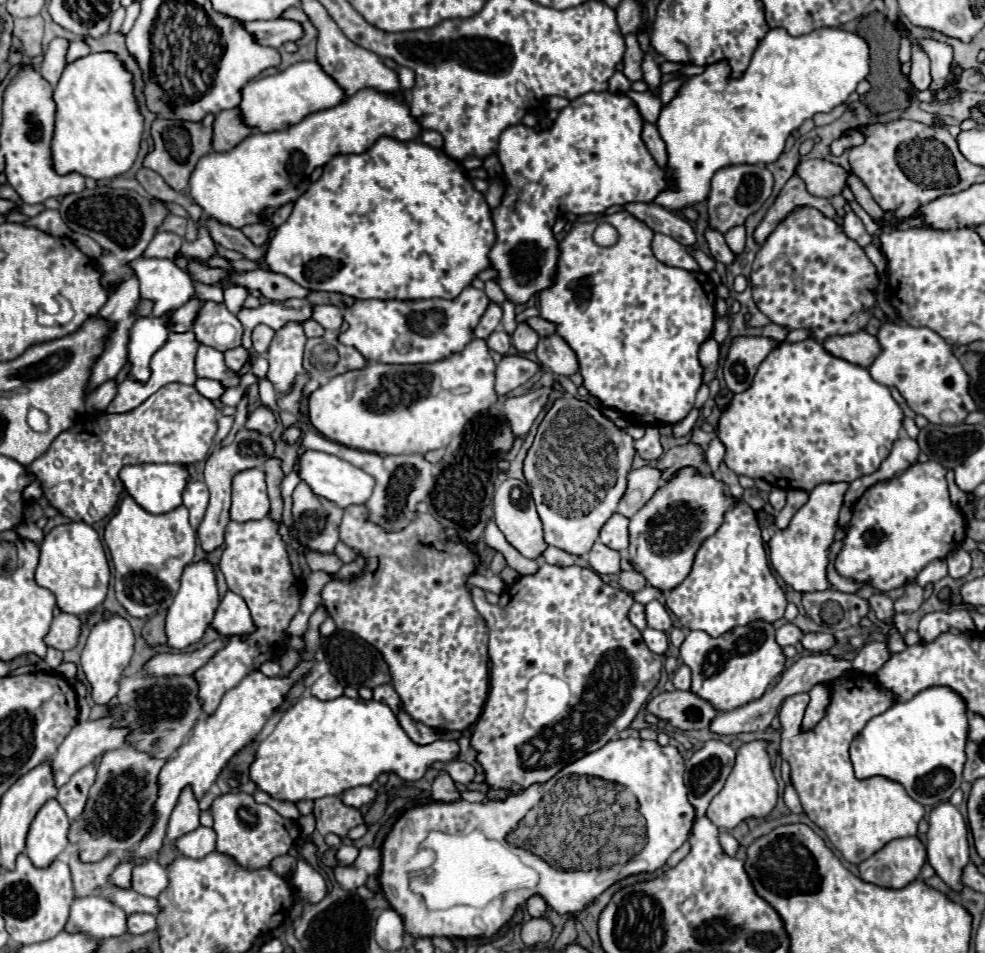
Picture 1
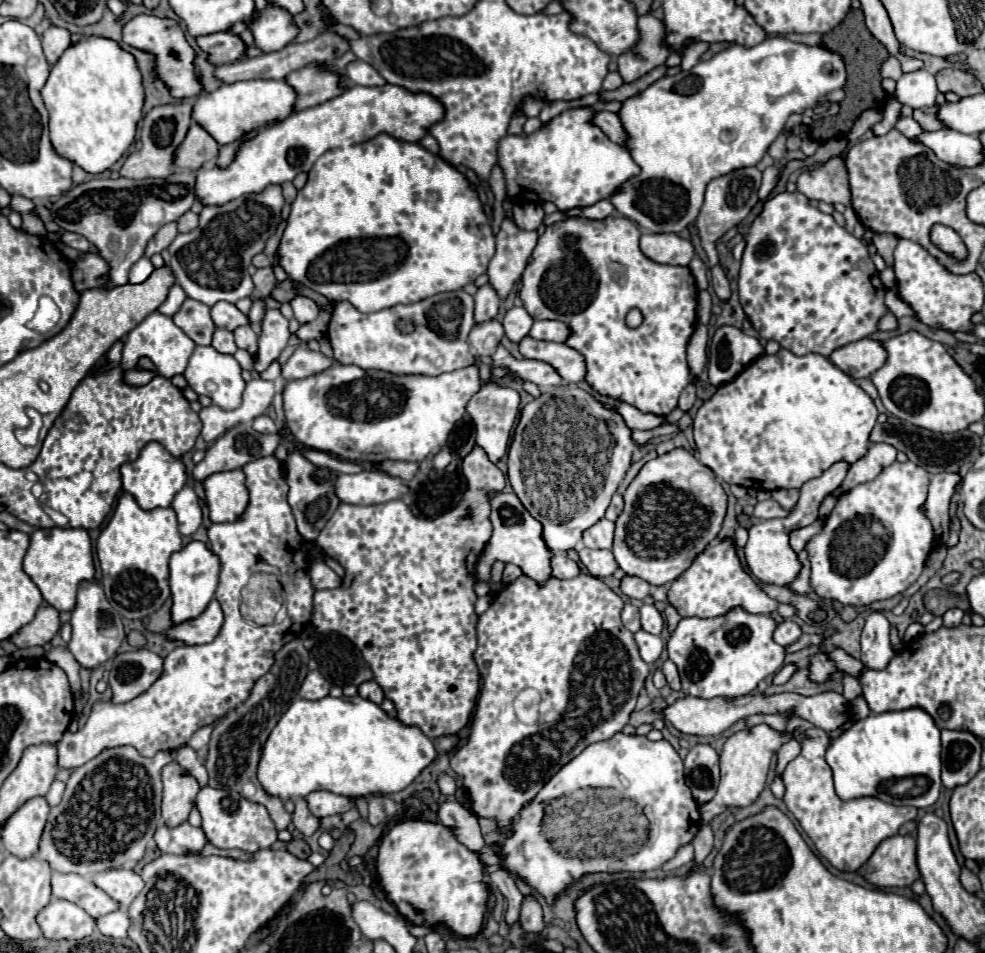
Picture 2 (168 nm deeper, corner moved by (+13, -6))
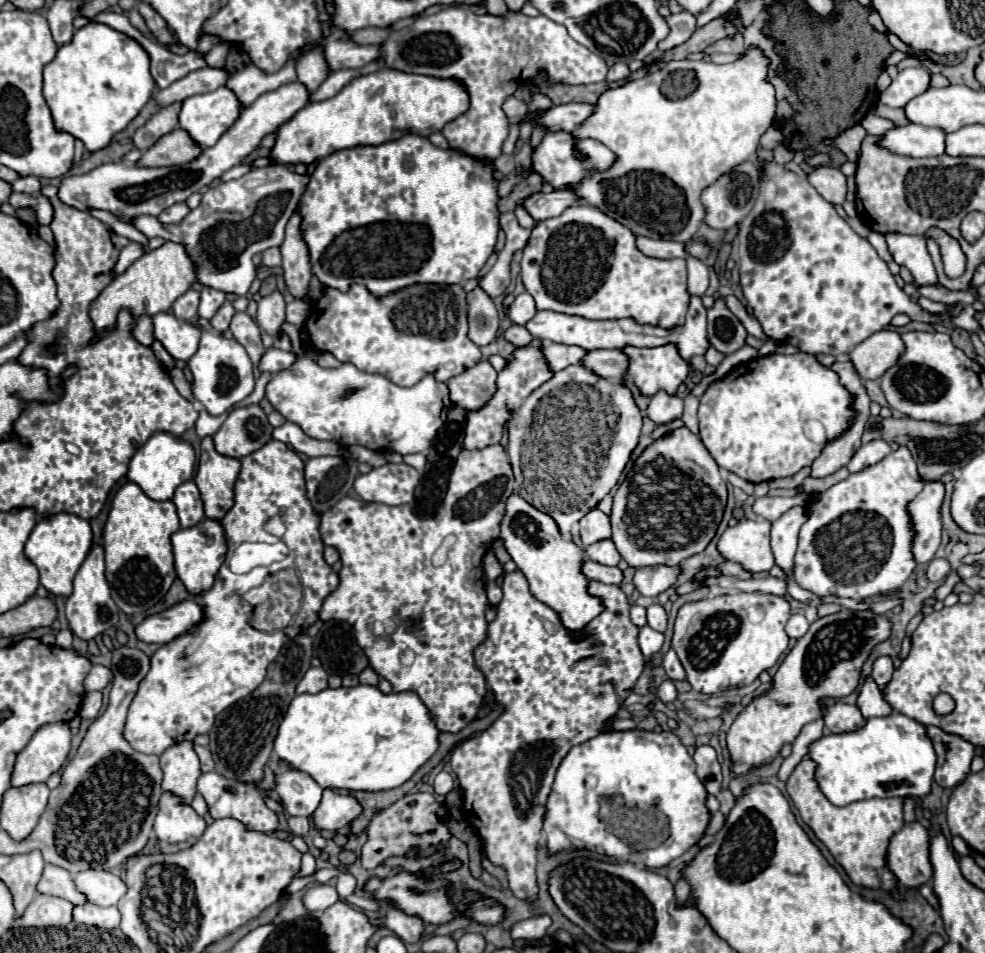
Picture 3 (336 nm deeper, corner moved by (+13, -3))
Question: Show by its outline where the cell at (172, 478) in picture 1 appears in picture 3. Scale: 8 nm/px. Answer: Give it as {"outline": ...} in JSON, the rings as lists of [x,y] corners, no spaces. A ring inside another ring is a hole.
{"outline":[[[154,433],[132,457],[128,467],[128,481],[136,483],[150,499],[168,501],[172,499],[176,487],[184,481],[190,481],[194,473],[194,449],[182,441],[172,437],[170,433]]]}

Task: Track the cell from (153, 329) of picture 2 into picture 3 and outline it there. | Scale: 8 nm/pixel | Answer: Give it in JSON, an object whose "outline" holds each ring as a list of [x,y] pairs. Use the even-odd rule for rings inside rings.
{"outline":[[[158,313],[152,317],[154,339],[164,345],[164,349],[178,361],[188,361],[196,349],[200,339],[200,329],[192,327],[186,321],[176,319],[170,313]]]}

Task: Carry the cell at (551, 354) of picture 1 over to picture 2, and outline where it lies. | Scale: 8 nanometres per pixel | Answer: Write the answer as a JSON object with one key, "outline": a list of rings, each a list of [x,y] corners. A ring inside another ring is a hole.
{"outline":[[[526,336],[518,342],[518,348],[524,358],[550,362],[568,384],[578,384],[586,378],[586,358],[568,344],[540,342]]]}

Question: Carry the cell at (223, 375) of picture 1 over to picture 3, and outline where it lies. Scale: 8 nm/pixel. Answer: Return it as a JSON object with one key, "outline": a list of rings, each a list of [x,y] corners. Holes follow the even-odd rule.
{"outline":[[[202,331],[198,351],[188,361],[190,373],[194,377],[192,391],[194,397],[204,405],[210,415],[222,415],[224,411],[232,409],[236,403],[246,399],[254,389],[254,375],[252,375],[252,361],[246,349],[238,341],[230,341],[216,331]]]}

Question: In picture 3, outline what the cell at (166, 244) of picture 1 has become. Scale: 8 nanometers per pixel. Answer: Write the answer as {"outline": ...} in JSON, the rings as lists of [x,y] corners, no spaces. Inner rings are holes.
{"outline":[[[176,203],[176,205],[168,207],[166,211],[162,211],[162,215],[158,217],[158,221],[160,221],[160,223],[172,223],[172,225],[176,225],[176,223],[180,223],[188,213],[190,213],[190,209],[188,209],[186,203]]]}

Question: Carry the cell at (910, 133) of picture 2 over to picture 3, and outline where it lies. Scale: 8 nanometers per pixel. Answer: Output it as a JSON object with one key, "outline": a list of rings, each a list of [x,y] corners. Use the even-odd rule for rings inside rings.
{"outline":[[[868,113],[868,115],[862,119],[860,125],[862,125],[870,135],[884,135],[886,131],[890,131],[890,129],[896,127],[894,121],[890,121],[890,119],[882,119],[882,117],[876,117],[876,115],[872,115],[872,113]]]}

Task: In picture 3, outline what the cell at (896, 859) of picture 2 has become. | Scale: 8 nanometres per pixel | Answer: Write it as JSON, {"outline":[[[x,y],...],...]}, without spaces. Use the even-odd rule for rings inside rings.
{"outline":[[[906,823],[888,845],[886,867],[904,887],[920,887],[932,879],[932,865],[928,859],[930,833],[920,823]]]}

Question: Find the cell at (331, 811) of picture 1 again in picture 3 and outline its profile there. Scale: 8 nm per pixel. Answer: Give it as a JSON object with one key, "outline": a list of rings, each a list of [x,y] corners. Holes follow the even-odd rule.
{"outline":[[[288,817],[290,831],[298,837],[306,837],[310,831],[310,819],[308,817]]]}

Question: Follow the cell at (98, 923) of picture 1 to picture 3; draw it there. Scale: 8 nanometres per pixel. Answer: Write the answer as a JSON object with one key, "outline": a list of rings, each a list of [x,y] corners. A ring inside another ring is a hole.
{"outline":[[[36,895],[36,899],[28,905],[24,915],[16,919],[16,925],[22,927],[66,927],[72,923],[74,905],[66,899],[58,899],[52,895]]]}

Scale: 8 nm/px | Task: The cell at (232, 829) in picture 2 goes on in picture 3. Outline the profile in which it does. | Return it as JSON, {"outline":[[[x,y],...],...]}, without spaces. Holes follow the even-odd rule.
{"outline":[[[210,771],[200,775],[198,793],[206,799],[208,813],[212,815],[212,819],[226,819],[226,817],[238,819],[248,831],[260,831],[260,833],[274,833],[278,829],[278,815],[266,807],[264,797],[254,785],[238,783],[218,775],[216,771]]]}

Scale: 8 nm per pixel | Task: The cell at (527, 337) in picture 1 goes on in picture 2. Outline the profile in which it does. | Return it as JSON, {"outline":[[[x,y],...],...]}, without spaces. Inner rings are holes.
{"outline":[[[514,306],[512,310],[506,312],[504,320],[502,320],[502,326],[504,326],[504,332],[506,336],[512,340],[512,342],[520,342],[524,336],[528,336],[530,328],[532,328],[534,320],[532,316],[526,312],[524,306]]]}

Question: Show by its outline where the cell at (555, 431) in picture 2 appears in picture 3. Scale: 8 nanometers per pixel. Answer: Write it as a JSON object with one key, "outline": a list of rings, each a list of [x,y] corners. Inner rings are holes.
{"outline":[[[570,365],[552,375],[542,387],[538,387],[512,415],[508,423],[510,443],[508,457],[518,483],[518,495],[526,499],[538,511],[550,515],[564,537],[570,537],[570,529],[586,513],[596,509],[596,505],[610,493],[618,483],[632,451],[638,445],[642,429],[642,413],[636,407],[632,393],[624,385],[610,383],[582,365]]]}

